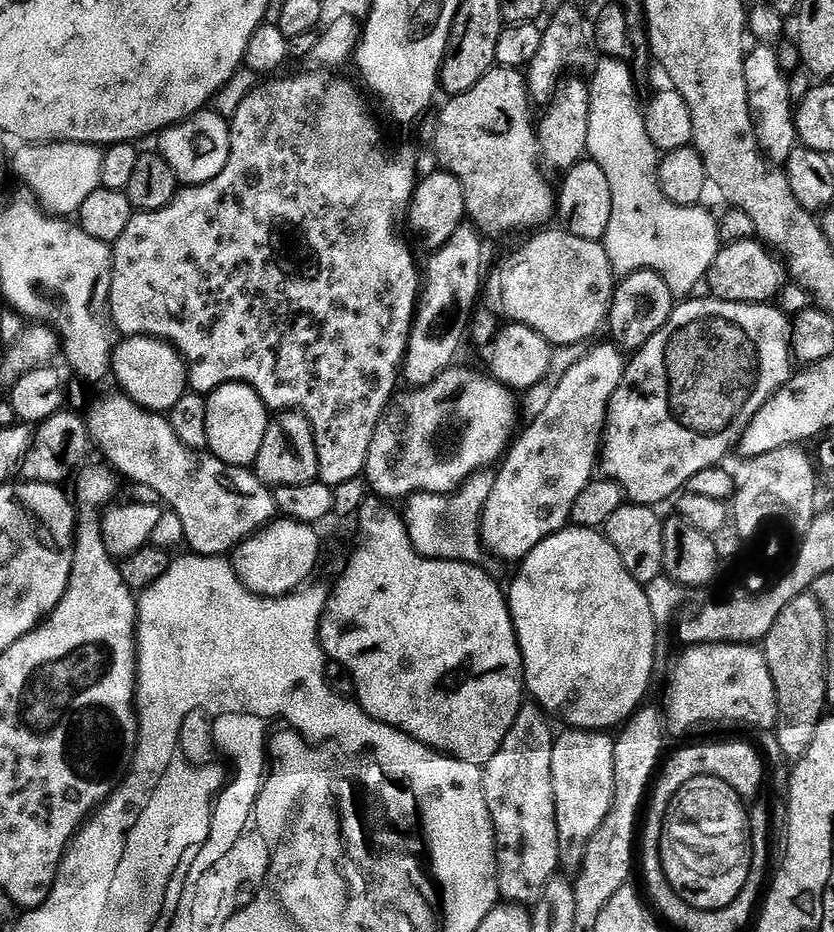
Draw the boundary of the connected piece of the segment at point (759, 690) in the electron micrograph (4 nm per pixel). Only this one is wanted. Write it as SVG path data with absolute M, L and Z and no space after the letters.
M697 644L683 649L680 661L676 664L676 669L672 672L672 681L668 684L668 720L672 723L672 728L676 732L684 732L687 728L692 728L695 724L700 724L703 720L733 720L736 724L749 724L752 728L775 729L778 713L776 711L776 691L774 682L770 678L770 670L767 668L767 659L759 647L747 644Z

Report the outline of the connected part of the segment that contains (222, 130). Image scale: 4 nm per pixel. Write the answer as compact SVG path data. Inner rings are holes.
M201 110L195 116L181 120L159 133L158 152L171 166L179 183L184 186L205 184L210 178L218 178L231 154L231 130L229 121L216 112Z

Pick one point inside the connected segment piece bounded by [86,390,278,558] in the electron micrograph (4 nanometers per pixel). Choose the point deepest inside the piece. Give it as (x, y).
(219, 505)

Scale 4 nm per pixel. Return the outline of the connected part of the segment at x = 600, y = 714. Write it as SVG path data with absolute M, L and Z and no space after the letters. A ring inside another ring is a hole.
M569 526L562 532L555 532L553 536L547 536L546 539L543 540L542 543L531 552L531 554L529 554L529 556L524 557L519 568L520 573L517 574L516 581L512 584L512 589L507 589L506 599L508 601L508 611L512 614L512 625L516 627L516 641L520 644L520 659L522 661L522 667L524 666L524 680L528 683L529 694L533 696L531 699L535 701L535 703L539 705L549 717L555 718L555 716L561 716L561 718L568 723L565 725L571 726L572 728L583 728L585 730L612 730L612 727L614 727L616 723L619 725L621 722L627 721L629 717L631 717L633 713L645 703L644 695L648 692L648 683L652 680L652 667L656 664L656 631L658 631L658 625L654 615L651 614L650 602L647 601L645 585L641 582L639 584L639 582L628 573L629 565L622 559L622 557L620 557L618 550L614 550L614 546L608 541L607 536L590 528Z

